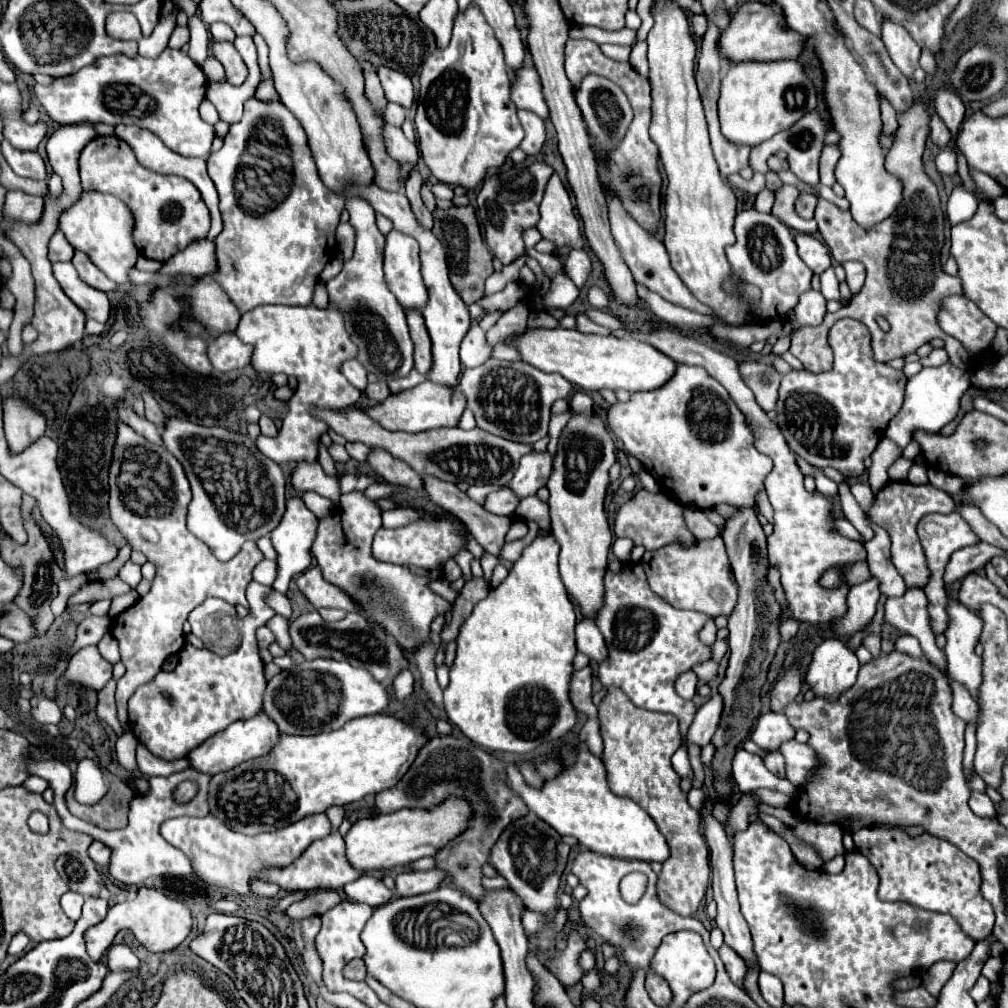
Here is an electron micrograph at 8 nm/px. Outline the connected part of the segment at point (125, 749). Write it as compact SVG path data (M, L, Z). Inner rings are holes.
M124 733L118 741L116 741L116 759L122 767L126 767L130 773L134 769L138 769L136 765L136 745L138 745L138 739L132 735L132 733Z

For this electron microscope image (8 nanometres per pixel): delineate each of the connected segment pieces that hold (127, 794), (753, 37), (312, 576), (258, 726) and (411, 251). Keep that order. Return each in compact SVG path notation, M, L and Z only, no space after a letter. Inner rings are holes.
M111 775L109 779L109 790L98 803L94 805L82 805L76 801L74 793L68 793L68 809L92 823L98 825L100 829L124 829L128 823L128 803L134 797L134 791L130 789L130 785L118 778Z
M744 3L736 11L730 13L730 25L728 29L720 35L718 41L718 53L720 57L732 61L732 63L742 63L742 61L780 61L780 59L796 59L808 39L804 39L800 33L792 31L786 27L782 9L774 5L764 5L764 3Z
M310 567L304 575L298 575L296 585L316 609L322 609L322 607L344 609L346 613L352 613L356 609L352 607L352 599L348 599L348 595L344 595L342 591L336 591L332 583L324 583L318 567Z
M258 713L252 719L236 721L228 729L216 733L212 739L208 739L200 747L196 747L196 751L192 751L192 755L188 755L188 759L190 759L190 765L196 767L198 771L204 771L208 775L216 775L216 773L230 771L244 761L268 755L272 751L272 747L278 743L278 739L280 739L278 725L268 715Z
M392 229L384 249L386 283L404 309L422 311L428 303L428 289L420 273L418 243L414 237Z

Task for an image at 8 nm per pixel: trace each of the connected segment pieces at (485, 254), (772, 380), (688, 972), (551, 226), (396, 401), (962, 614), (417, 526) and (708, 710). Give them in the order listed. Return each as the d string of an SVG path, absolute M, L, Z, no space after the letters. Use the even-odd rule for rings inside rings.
M472 205L468 207L450 207L450 209L436 209L434 211L434 235L444 245L448 255L448 271L452 287L458 291L460 299L466 303L471 319L478 319L483 314L482 309L474 301L478 301L484 295L484 281L494 273L492 267L492 253L488 251L478 221L476 211ZM470 303L473 303L470 305Z
M740 361L738 371L742 381L752 389L756 403L768 413L776 407L776 395L780 385L780 373L766 363L760 361Z
M680 931L680 933L666 935L651 961L650 968L668 981L674 993L674 999L686 999L686 1001L692 993L710 987L716 976L714 961L708 955L703 940L700 939L700 935L692 935L692 931Z
M556 173L546 185L536 229L540 231L542 239L552 241L556 247L582 249L586 243L580 233L580 223L570 203L570 195Z
M424 381L414 389L402 391L398 395L390 395L384 403L378 403L376 407L370 407L366 411L368 415L372 415L372 419L376 419L382 427L388 427L390 431L420 433L420 431L438 429L438 427L456 427L464 409L466 409L466 397L462 395L458 387Z
M948 599L948 615L950 615L950 625L946 631L948 643L944 647L944 653L948 657L948 677L964 685L968 693L978 701L978 689L982 685L982 657L974 653L974 645L982 631L982 619L974 611L968 611L968 607L964 607L958 599Z
M428 517L418 523L410 523L398 528L381 527L374 535L372 543L372 555L380 561L386 563L396 563L396 565L414 565L414 567L424 567L424 569L436 569L448 559L454 557L454 553L464 545L464 525L456 519L450 517Z
M714 693L694 715L692 725L688 727L686 743L694 743L698 747L704 747L710 743L718 723L720 723L720 709L722 709L722 699L718 693Z

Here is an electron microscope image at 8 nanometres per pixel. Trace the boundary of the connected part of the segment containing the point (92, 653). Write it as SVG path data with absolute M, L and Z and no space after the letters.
M96 645L84 647L84 649L80 649L72 657L64 677L70 683L76 683L76 685L100 691L110 681L110 677L112 677L112 663L108 663L98 653Z

